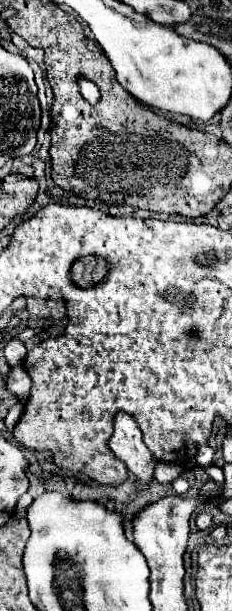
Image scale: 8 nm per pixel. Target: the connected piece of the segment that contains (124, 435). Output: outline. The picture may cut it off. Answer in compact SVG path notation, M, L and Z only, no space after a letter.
M118 412L116 420L114 420L114 434L108 440L108 446L114 452L114 456L118 460L122 460L128 466L128 470L136 476L134 494L148 490L156 460L152 458L150 450L144 446L142 432L134 424L132 416Z

